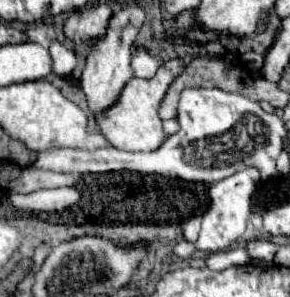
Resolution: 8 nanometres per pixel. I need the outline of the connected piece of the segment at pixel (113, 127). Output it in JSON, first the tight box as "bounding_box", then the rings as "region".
{"bounding_box":[98,59,184,151],"region":[[[170,59],[166,65],[152,77],[150,81],[142,81],[138,77],[130,79],[126,89],[122,91],[122,97],[118,99],[118,105],[112,105],[106,109],[106,113],[98,115],[98,127],[100,133],[108,139],[108,143],[122,151],[156,151],[164,141],[166,133],[162,129],[162,119],[158,117],[160,103],[170,87],[170,83],[184,71],[184,65],[180,59]]]}

